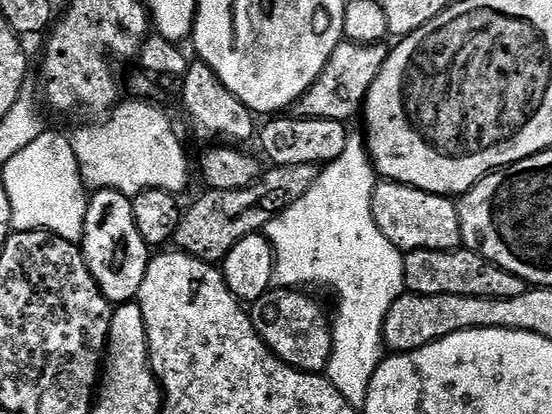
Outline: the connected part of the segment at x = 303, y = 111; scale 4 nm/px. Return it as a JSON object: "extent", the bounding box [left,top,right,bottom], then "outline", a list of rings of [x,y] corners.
{"extent":[294,39,389,122],"outline":[[[341,39],[334,47],[326,67],[322,67],[316,82],[297,99],[294,106],[295,116],[306,119],[351,122],[351,117],[361,112],[363,103],[368,98],[370,87],[374,79],[378,79],[389,52],[389,46],[384,41],[363,45]]]}

